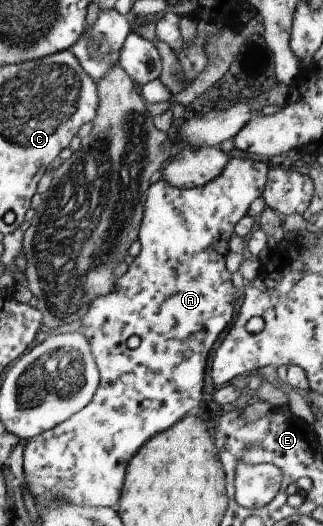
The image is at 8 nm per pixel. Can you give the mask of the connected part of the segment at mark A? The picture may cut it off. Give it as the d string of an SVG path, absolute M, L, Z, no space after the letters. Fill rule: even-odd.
M230 158L228 159L227 164L224 164L223 170L220 172L220 175L217 175L214 179L212 179L212 181L209 181L208 183L201 185L200 187L178 189L169 186L167 183L164 183L161 179L159 179L154 184L150 184L148 186L143 203L143 214L137 231L136 240L138 240L138 243L140 243L140 251L138 255L136 255L136 257L132 259L132 262L129 265L127 265L127 269L125 273L122 274L121 277L115 279L113 290L110 293L107 293L106 295L94 298L89 303L88 309L84 312L84 315L79 319L80 327L77 329L77 331L80 332L86 338L86 341L88 341L90 353L92 354L99 375L99 382L98 382L98 387L96 388L96 392L94 392L94 395L91 397L91 400L81 409L81 411L77 411L76 413L73 413L68 419L61 421L59 424L56 424L54 427L44 430L42 433L39 433L38 435L35 435L34 437L31 437L30 439L27 439L25 441L26 445L23 451L23 460L22 460L22 469L23 469L22 479L24 481L24 485L26 486L26 491L28 491L30 497L33 497L33 499L35 500L36 510L38 508L43 507L44 499L46 499L48 502L50 502L51 500L53 500L54 502L70 501L76 505L86 506L90 508L115 508L122 489L123 475L125 472L126 464L128 463L130 457L134 455L134 452L138 450L139 447L142 446L147 439L150 439L155 433L167 430L168 427L170 427L175 421L178 421L181 417L184 417L186 414L194 412L196 410L196 408L198 407L198 403L200 403L200 400L203 398L200 394L202 393L202 379L204 379L204 367L206 367L206 357L208 357L208 351L210 351L210 347L214 345L214 341L216 341L216 337L218 337L218 333L222 333L222 331L224 331L224 327L228 327L230 325L230 321L233 320L239 302L234 298L234 287L230 282L230 273L225 268L225 257L229 252L228 241L230 241L230 237L232 237L232 233L234 233L233 232L234 225L236 225L236 223L238 223L238 220L245 215L248 206L250 205L250 203L252 203L252 200L256 199L258 196L261 195L261 191L263 190L265 184L267 169L268 169L268 163L263 164L262 162L252 162L249 159L247 160L242 158ZM130 335L138 335L139 337L139 345L134 349L126 348L126 339L128 339Z

